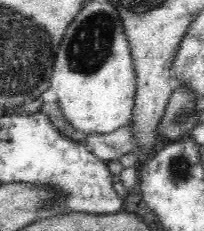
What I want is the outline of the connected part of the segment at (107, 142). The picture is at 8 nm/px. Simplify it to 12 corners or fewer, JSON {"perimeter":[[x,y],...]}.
{"perimeter":[[131,121],[114,132],[92,132],[85,142],[104,163],[136,153]]}

